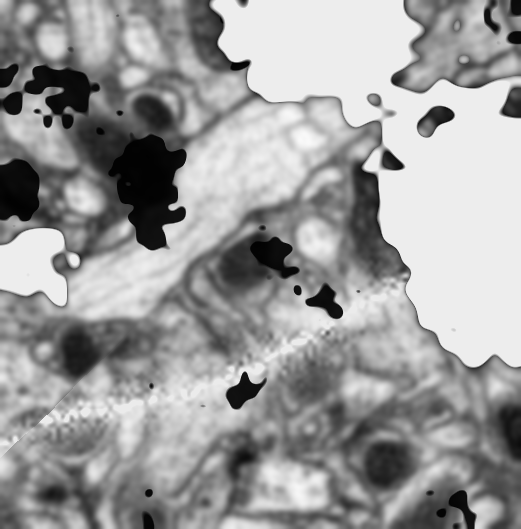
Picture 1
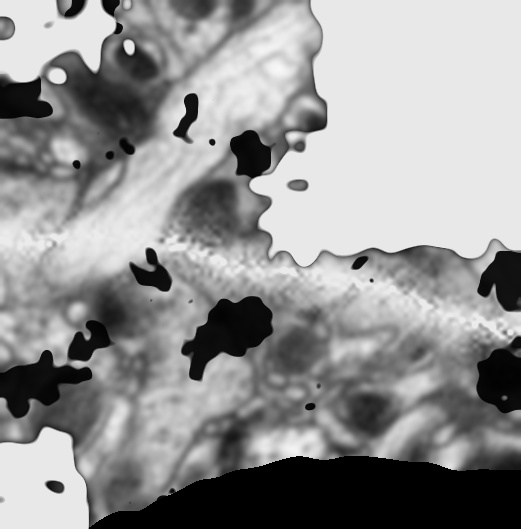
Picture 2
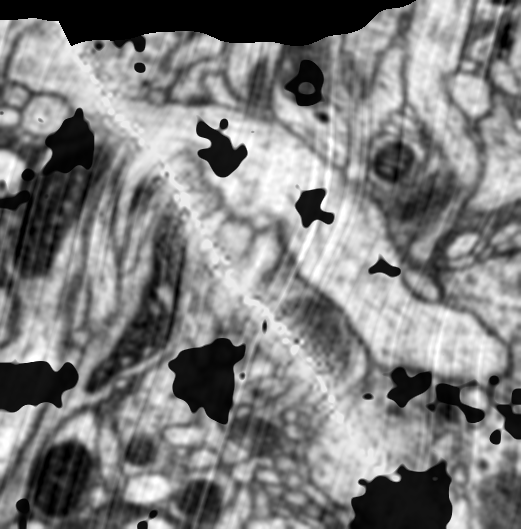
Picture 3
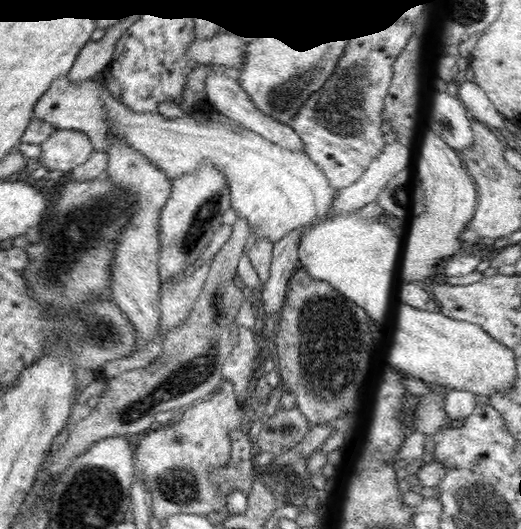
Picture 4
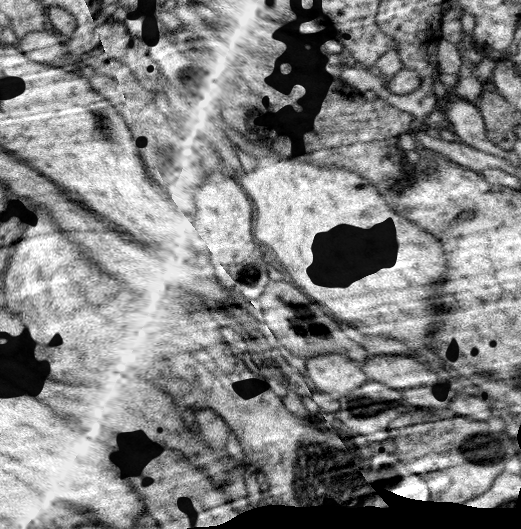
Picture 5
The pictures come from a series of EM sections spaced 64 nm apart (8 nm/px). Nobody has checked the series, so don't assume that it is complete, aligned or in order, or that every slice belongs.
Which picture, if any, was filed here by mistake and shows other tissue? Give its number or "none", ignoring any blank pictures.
5

